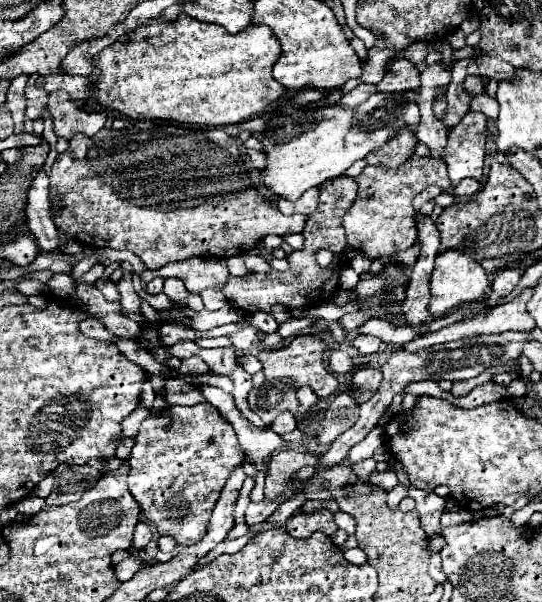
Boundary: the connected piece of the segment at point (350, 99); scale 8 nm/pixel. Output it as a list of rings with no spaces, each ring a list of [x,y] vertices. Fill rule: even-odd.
[[[359,83],[353,91],[349,91],[349,93],[343,95],[343,107],[345,107],[345,109],[355,109],[355,107],[359,107],[369,95],[373,95],[375,91],[377,91],[375,85]]]

